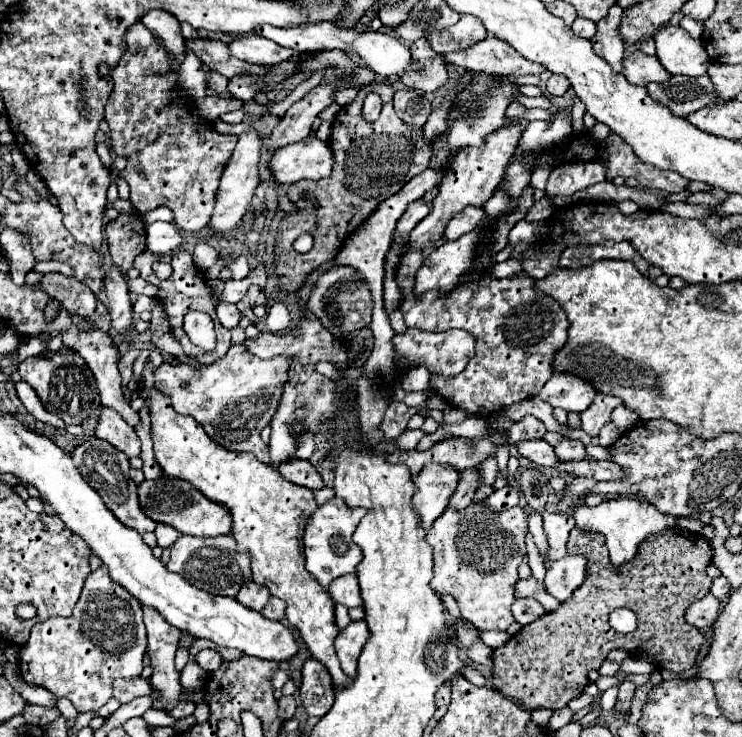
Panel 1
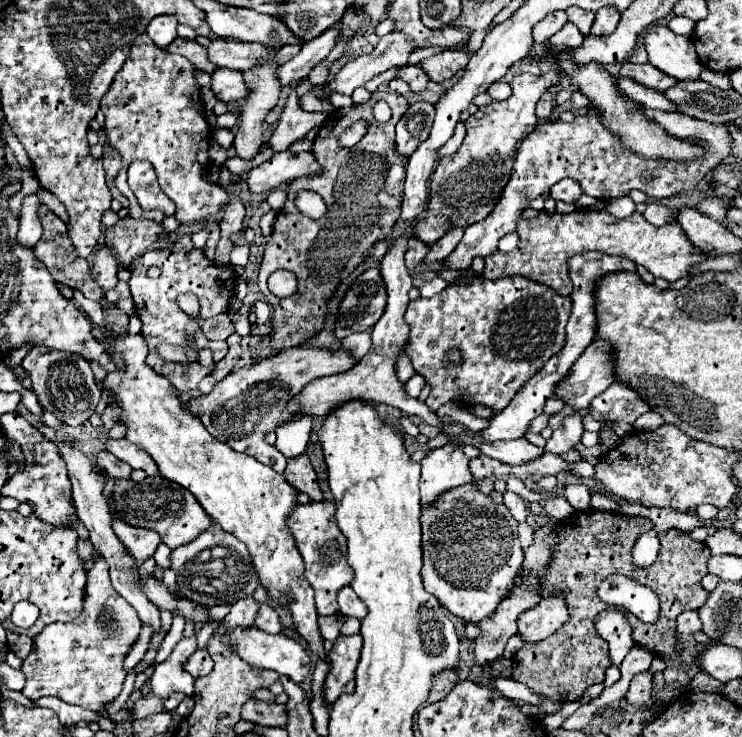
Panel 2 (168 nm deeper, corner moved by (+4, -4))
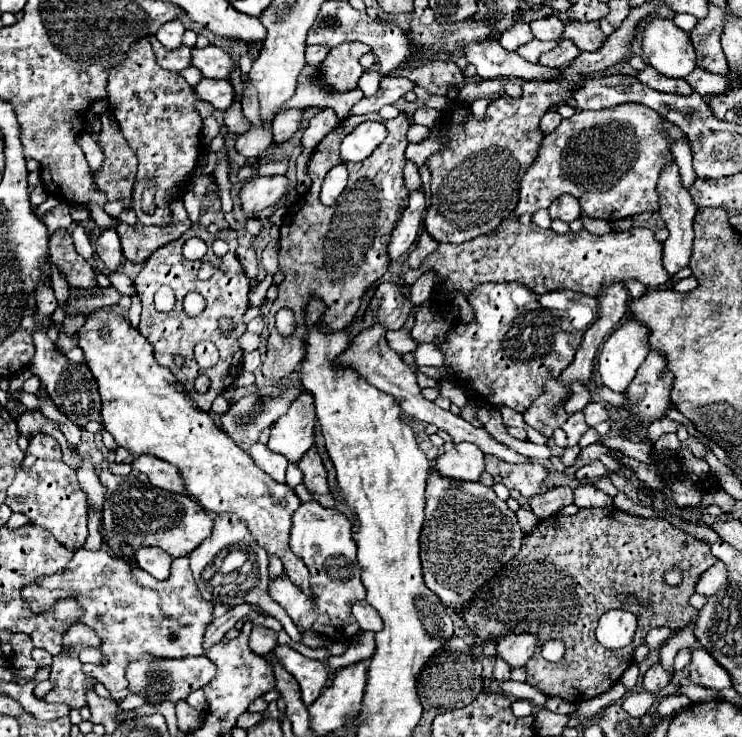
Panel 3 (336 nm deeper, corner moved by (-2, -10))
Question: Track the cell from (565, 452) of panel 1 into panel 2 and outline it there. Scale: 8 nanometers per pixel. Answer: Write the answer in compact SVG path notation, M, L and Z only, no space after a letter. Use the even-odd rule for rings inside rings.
M575 412L571 418L567 418L567 422L563 422L559 430L553 432L553 436L545 444L545 452L565 454L569 450L575 450L577 444L581 442L581 434L583 434L581 416Z

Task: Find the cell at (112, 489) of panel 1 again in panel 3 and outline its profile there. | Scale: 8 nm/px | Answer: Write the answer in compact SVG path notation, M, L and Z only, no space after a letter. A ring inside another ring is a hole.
M141 548L135 556L137 566L149 572L157 580L167 580L171 574L171 556L167 552L161 552L159 548Z

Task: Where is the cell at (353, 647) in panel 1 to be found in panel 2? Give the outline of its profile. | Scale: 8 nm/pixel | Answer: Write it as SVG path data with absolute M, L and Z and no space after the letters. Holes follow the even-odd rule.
M339 636L329 652L331 670L325 678L325 700L333 704L341 694L355 690L355 668L361 654L361 636Z

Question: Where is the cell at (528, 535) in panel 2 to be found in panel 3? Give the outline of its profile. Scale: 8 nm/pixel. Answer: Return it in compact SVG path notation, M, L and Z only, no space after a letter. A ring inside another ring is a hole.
M520 508L517 512L517 519L519 526L524 534L529 534L533 527L535 527L538 523L537 517L533 514L532 511L525 510Z

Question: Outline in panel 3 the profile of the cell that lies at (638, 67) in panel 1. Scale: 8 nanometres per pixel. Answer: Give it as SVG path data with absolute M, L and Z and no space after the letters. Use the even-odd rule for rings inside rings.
M647 66L645 70L641 70L637 74L639 82L643 82L645 86L651 86L653 90L659 90L659 92L669 92L669 94L691 94L693 88L685 82L685 80L675 80L675 78L667 78L667 76L661 76L657 70L653 70L651 66Z

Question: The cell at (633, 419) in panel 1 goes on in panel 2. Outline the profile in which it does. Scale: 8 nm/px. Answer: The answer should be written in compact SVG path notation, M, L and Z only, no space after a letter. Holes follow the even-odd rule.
M645 412L631 426L633 430L655 430L661 424L663 424L663 418L657 412Z

